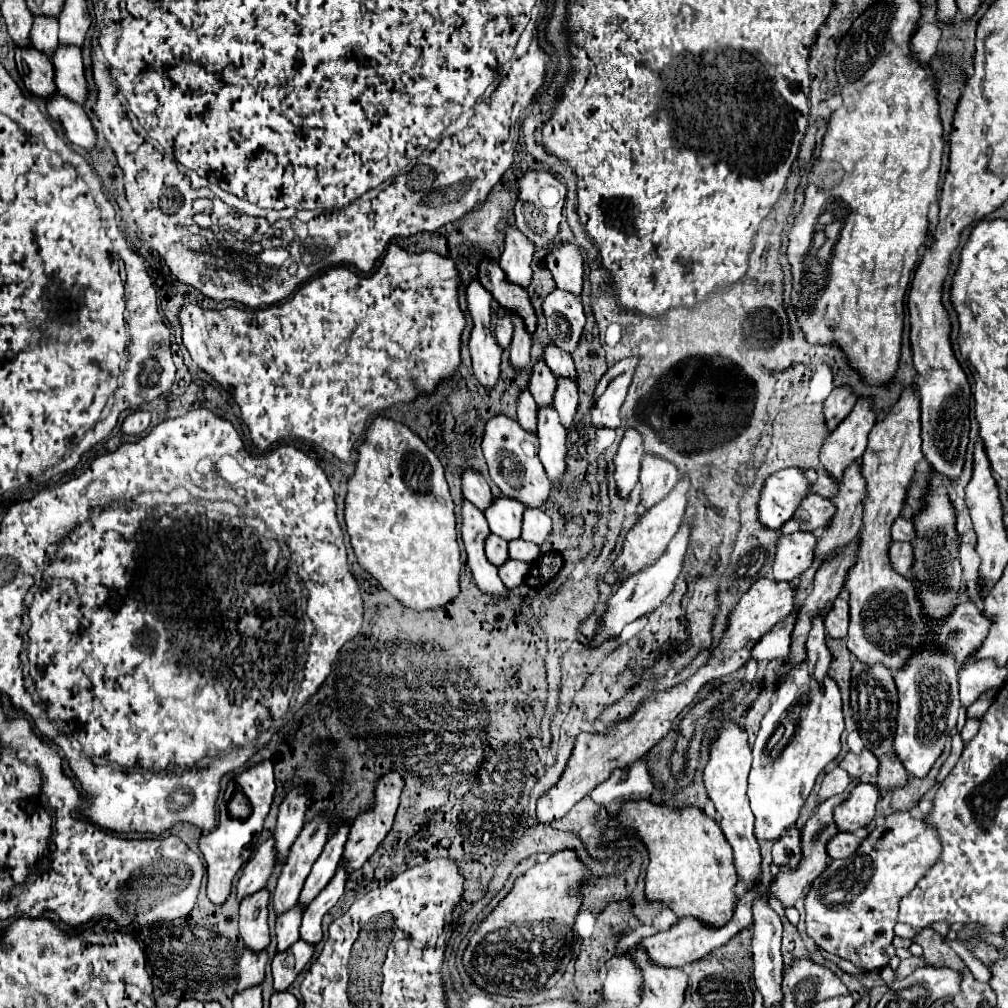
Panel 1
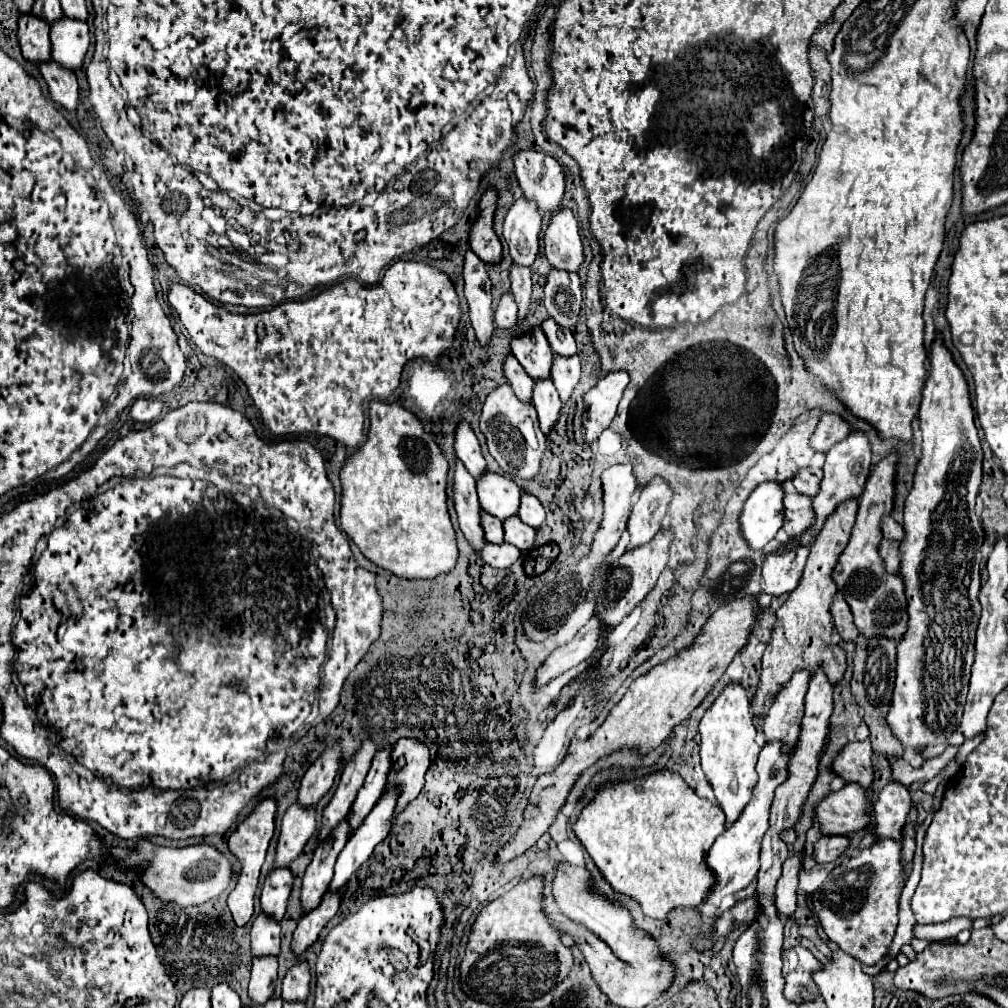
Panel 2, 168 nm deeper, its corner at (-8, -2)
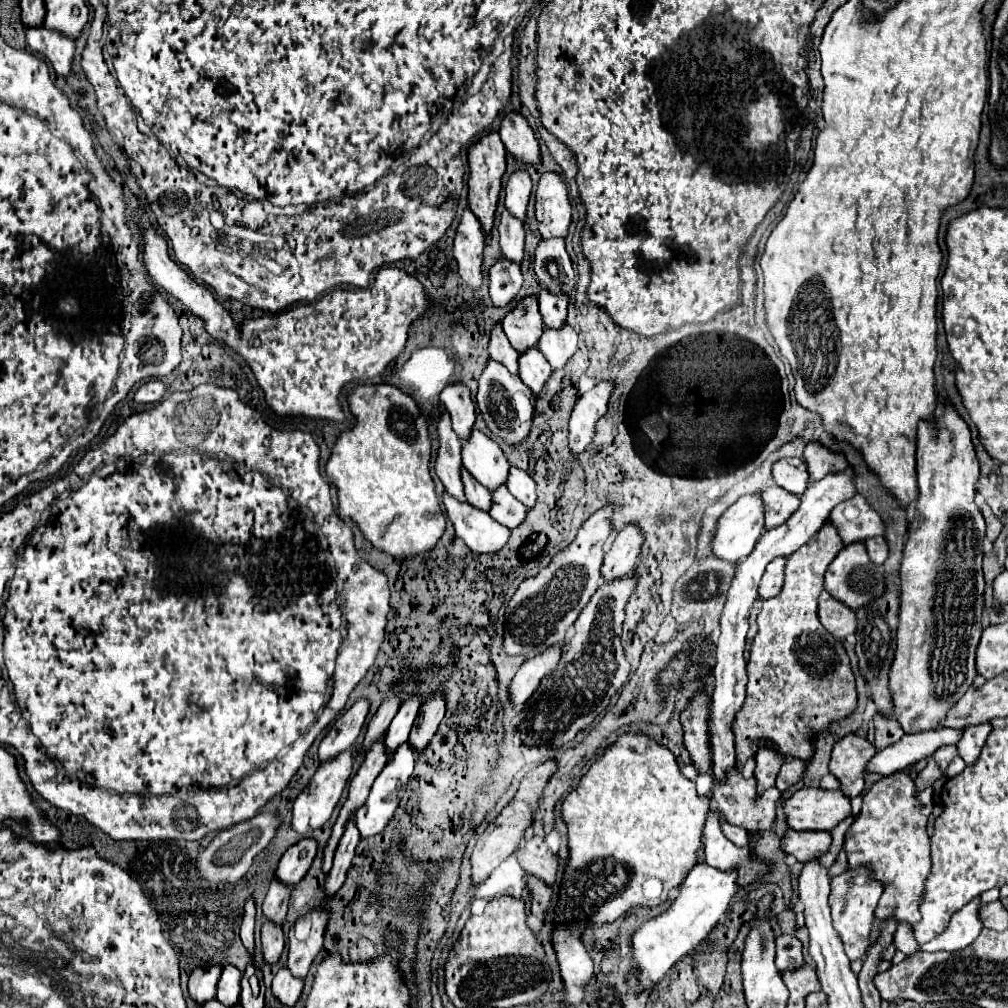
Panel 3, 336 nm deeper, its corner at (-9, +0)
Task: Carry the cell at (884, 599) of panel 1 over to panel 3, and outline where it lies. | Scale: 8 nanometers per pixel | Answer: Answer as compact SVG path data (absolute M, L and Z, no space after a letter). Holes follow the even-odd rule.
M854 542L852 546L844 546L830 562L824 576L824 590L838 602L844 602L846 606L856 610L856 606L862 606L864 602L876 598L876 594L884 592L884 572L870 562L868 554L864 554L864 544Z

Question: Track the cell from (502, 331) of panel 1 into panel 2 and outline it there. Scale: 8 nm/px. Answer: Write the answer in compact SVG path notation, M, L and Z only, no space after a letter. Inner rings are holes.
M503 294L501 302L495 310L495 324L499 328L513 328L517 322L517 308L515 308L515 300L511 294Z

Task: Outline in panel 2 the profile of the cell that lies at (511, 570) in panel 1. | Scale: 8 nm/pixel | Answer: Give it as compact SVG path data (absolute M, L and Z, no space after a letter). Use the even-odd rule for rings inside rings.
M487 542L487 548L483 548L481 558L497 570L509 570L521 558L521 552L511 544L489 544Z

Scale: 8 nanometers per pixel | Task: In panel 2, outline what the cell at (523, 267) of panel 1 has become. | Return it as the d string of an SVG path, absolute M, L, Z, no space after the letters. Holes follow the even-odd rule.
M519 198L507 212L503 224L503 238L511 250L513 266L529 268L539 254L541 216L531 200Z

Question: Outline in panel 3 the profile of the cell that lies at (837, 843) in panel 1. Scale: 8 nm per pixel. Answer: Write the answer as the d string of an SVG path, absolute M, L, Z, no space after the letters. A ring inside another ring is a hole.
M786 830L780 844L786 854L792 854L798 862L808 862L808 858L820 858L832 842L830 832L796 832Z

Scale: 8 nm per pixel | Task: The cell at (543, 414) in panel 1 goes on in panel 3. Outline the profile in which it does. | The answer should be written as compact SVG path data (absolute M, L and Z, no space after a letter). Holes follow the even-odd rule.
M528 348L526 352L520 352L518 376L526 386L530 386L530 390L534 390L534 394L542 390L550 374L552 374L552 368L548 366L548 360L538 348Z

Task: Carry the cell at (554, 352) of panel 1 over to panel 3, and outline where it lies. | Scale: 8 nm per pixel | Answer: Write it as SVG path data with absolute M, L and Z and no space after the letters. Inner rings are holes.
M544 288L538 298L540 298L540 314L544 318L544 324L546 326L562 326L566 322L568 296L554 294L548 288Z

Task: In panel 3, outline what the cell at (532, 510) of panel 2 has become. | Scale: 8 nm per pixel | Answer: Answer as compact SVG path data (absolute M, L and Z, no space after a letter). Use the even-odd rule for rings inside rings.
M510 466L506 486L514 498L518 498L526 508L532 508L536 504L536 484L528 476L528 472L520 470L518 466Z

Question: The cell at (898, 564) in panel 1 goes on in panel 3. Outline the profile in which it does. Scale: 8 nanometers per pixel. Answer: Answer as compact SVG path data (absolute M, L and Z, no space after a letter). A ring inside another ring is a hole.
M872 536L872 538L866 538L864 540L864 546L866 546L866 552L870 556L870 560L874 564L884 564L884 560L888 558L888 544L882 536Z

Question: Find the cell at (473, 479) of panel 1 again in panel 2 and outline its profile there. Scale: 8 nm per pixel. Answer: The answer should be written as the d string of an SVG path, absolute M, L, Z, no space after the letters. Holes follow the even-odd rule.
M467 422L459 424L457 432L455 432L455 452L457 452L457 458L465 464L467 472L479 480L485 472L487 472L487 462L481 454L481 448L479 448L479 442L473 434L473 430L469 428Z

